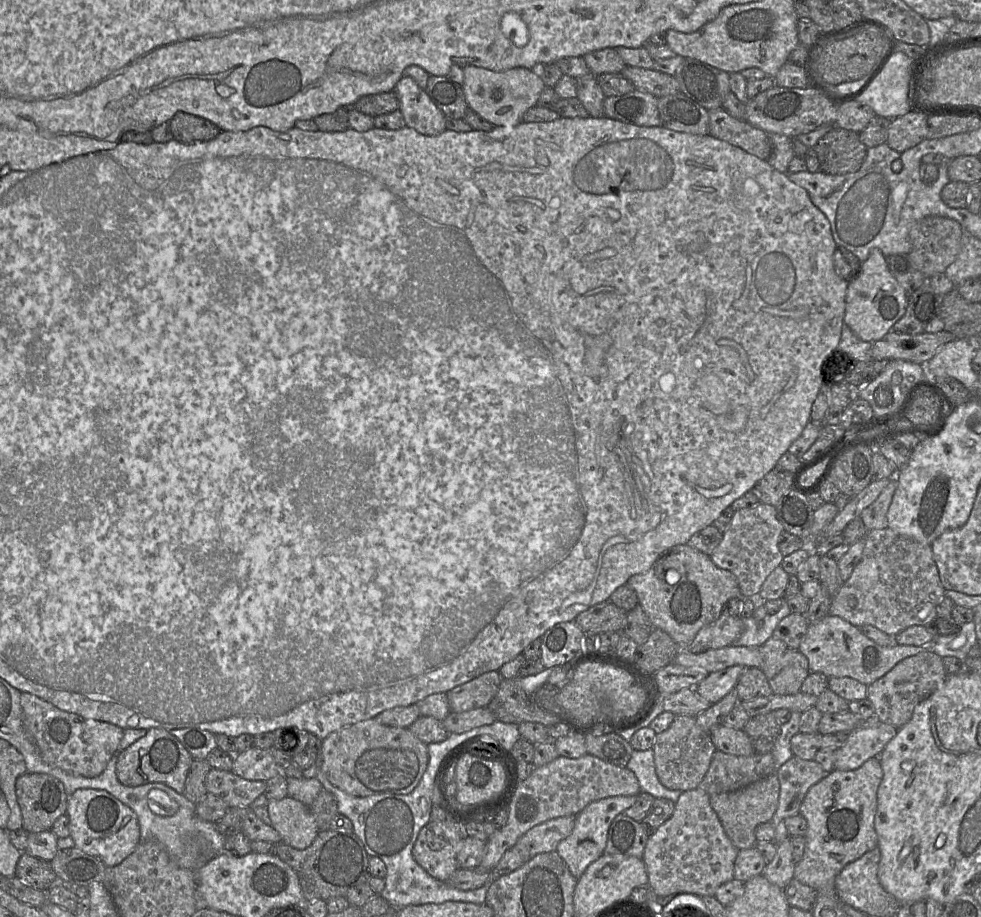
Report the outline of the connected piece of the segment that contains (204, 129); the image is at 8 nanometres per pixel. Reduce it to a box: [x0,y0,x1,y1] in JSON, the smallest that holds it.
[169,111,220,142]

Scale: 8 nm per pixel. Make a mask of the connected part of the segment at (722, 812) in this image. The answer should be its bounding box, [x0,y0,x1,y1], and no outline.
[710,773,780,850]

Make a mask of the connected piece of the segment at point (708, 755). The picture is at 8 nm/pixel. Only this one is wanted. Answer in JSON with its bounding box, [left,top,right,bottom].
[654,716,716,791]

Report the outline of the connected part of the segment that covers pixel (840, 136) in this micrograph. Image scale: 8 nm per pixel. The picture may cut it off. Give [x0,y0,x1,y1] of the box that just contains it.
[813,125,867,175]

